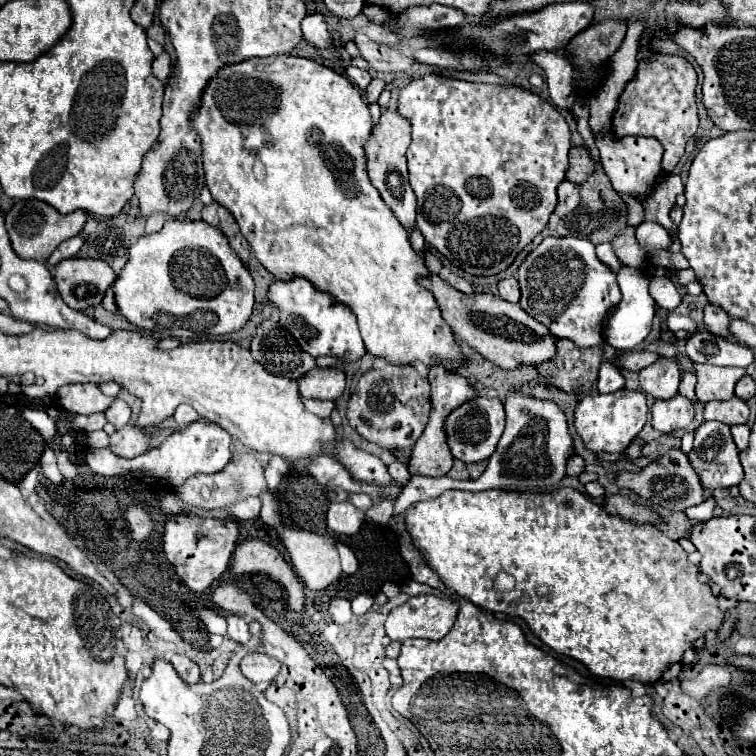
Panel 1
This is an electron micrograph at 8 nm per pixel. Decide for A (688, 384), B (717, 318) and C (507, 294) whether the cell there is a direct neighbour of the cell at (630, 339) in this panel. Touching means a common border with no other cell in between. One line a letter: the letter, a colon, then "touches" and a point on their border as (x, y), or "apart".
A: apart
B: apart
C: apart

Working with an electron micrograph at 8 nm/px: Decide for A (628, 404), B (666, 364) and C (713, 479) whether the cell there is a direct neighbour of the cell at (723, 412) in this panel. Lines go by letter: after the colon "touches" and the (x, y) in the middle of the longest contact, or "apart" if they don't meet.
A: apart
B: apart
C: touches (718, 422)

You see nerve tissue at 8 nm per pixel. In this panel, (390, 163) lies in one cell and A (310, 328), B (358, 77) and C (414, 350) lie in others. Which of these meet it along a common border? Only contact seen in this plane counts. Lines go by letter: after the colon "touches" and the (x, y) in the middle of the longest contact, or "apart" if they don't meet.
A: apart
B: apart
C: touches (376, 187)

